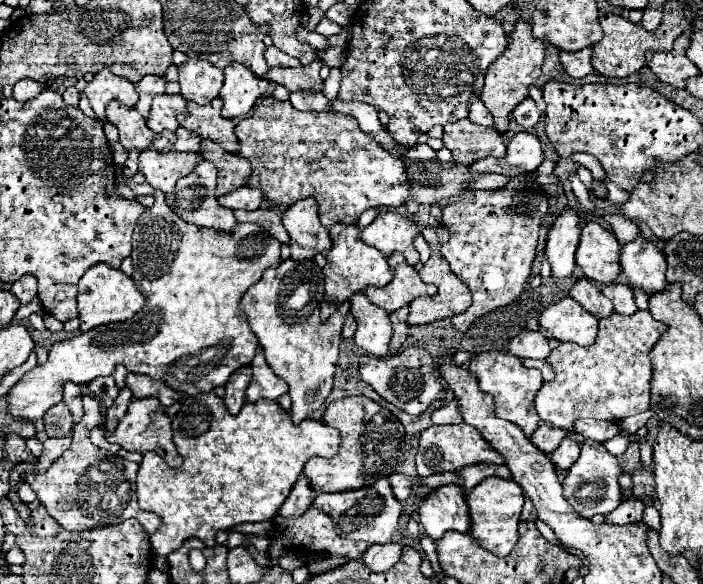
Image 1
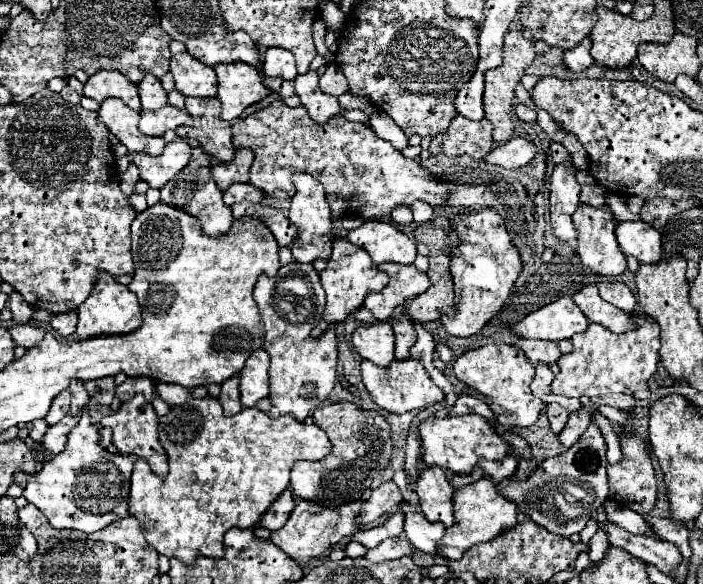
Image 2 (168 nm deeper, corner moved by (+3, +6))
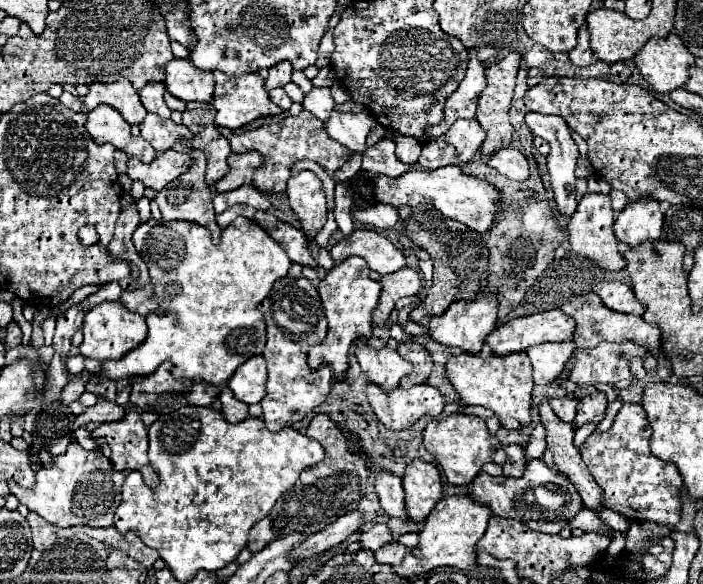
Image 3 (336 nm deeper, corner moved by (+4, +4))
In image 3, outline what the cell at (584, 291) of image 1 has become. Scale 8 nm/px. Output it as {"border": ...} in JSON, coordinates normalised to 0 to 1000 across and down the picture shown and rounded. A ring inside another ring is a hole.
{"border":[[[845,500],[819,507],[817,514],[799,521],[799,531],[805,538],[814,538],[819,548],[819,568],[817,568],[817,582],[822,596],[842,596],[851,586],[890,586],[890,582],[902,582],[908,589],[916,589],[927,606],[936,603],[936,589],[939,589],[939,565],[933,555],[922,555],[913,541],[893,541],[893,538],[882,538],[882,534],[871,534],[865,531],[856,517],[853,507]]]}

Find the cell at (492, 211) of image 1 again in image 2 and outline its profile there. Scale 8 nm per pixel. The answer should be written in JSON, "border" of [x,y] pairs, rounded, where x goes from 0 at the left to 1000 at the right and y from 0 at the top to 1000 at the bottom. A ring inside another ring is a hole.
{"border":[[[690,356],[679,366],[647,366],[642,387],[656,408],[656,418],[642,438],[650,538],[630,541],[627,555],[636,572],[664,579],[681,572],[696,555],[696,548],[716,527],[735,473],[741,469],[741,442],[735,438],[730,418],[724,418],[718,380],[698,356]]]}

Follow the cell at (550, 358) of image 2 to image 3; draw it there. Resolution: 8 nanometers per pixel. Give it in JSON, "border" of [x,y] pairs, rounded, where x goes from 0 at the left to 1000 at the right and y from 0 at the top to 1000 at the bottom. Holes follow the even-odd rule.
{"border":[[[814,582],[797,586],[797,589],[768,589],[751,596],[751,610],[757,616],[757,644],[760,658],[785,658],[805,620],[811,616],[814,603],[819,599],[819,589]]]}

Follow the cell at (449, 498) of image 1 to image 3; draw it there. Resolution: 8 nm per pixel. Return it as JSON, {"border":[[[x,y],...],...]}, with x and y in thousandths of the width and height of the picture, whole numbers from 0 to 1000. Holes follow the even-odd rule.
{"border":[[[589,788],[572,822],[586,894],[603,894],[629,853],[629,815],[617,795]]]}

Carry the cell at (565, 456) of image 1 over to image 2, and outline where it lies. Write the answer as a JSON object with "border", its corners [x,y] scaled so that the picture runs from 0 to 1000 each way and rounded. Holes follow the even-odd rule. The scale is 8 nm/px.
{"border":[[[826,695],[821,705],[812,705],[804,736],[795,740],[795,757],[798,757],[798,764],[801,764],[801,767],[812,767],[812,764],[826,750],[826,743],[832,740],[832,733],[835,733],[838,726],[841,726],[841,705],[838,705],[838,699]]]}

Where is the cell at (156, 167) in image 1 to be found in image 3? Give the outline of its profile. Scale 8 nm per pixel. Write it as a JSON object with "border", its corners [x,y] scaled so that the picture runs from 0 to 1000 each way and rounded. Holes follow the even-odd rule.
{"border":[[[236,257],[236,260],[228,260],[213,281],[205,281],[196,271],[185,271],[179,298],[188,308],[199,308],[205,318],[213,318],[225,329],[239,312],[262,298],[270,288],[270,281],[273,281],[270,260]]]}

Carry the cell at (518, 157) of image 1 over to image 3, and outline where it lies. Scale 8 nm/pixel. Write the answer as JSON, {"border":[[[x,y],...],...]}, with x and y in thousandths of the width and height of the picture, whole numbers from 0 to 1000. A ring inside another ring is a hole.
{"border":[[[714,253],[697,267],[694,284],[706,288],[711,298],[728,308],[748,308],[751,305],[751,274],[737,253]]]}

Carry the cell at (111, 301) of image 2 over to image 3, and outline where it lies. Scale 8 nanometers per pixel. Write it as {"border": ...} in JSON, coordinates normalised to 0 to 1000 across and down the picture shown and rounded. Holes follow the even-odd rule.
{"border":[[[168,514],[142,517],[131,531],[122,534],[117,555],[119,582],[114,589],[114,606],[137,616],[165,616],[174,613],[182,599],[193,596],[208,579],[208,545],[199,538],[188,538],[179,524],[171,524]]]}

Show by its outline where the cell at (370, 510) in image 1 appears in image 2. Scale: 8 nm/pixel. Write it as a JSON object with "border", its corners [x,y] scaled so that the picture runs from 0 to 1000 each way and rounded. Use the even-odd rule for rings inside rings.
{"border":[[[425,856],[408,897],[400,908],[385,911],[385,928],[394,938],[400,938],[417,962],[431,969],[442,955],[451,955],[465,938],[477,935],[485,925],[485,918],[496,918],[505,904],[511,908],[511,901],[505,901],[505,887],[514,863],[516,856],[511,856],[508,863],[485,863],[485,870],[454,870],[454,863],[437,863],[434,856]]]}

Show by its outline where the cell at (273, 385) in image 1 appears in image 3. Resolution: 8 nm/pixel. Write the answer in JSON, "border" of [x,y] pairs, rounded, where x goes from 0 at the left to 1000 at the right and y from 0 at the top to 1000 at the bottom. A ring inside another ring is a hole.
{"border":[[[358,610],[333,637],[330,651],[324,651],[324,661],[341,688],[367,692],[376,682],[378,644],[376,610]]]}

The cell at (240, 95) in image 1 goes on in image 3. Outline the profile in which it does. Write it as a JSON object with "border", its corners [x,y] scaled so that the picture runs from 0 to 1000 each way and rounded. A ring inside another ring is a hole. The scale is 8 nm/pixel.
{"border":[[[304,123],[304,137],[307,137],[307,147],[304,147],[302,182],[310,188],[310,195],[307,195],[307,212],[310,216],[336,223],[336,219],[344,219],[347,212],[358,209],[367,199],[395,195],[398,192],[398,185],[390,175],[384,175],[384,168],[381,168],[381,158],[376,151],[376,134],[370,127],[364,127],[364,123],[347,127],[341,134],[324,130],[319,123]]]}

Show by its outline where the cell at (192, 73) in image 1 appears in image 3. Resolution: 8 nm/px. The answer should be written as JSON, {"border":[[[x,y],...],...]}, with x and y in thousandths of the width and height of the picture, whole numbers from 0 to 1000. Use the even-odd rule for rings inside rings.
{"border":[[[248,99],[236,110],[236,151],[262,175],[302,175],[304,130],[302,123],[276,116],[270,103]]]}

